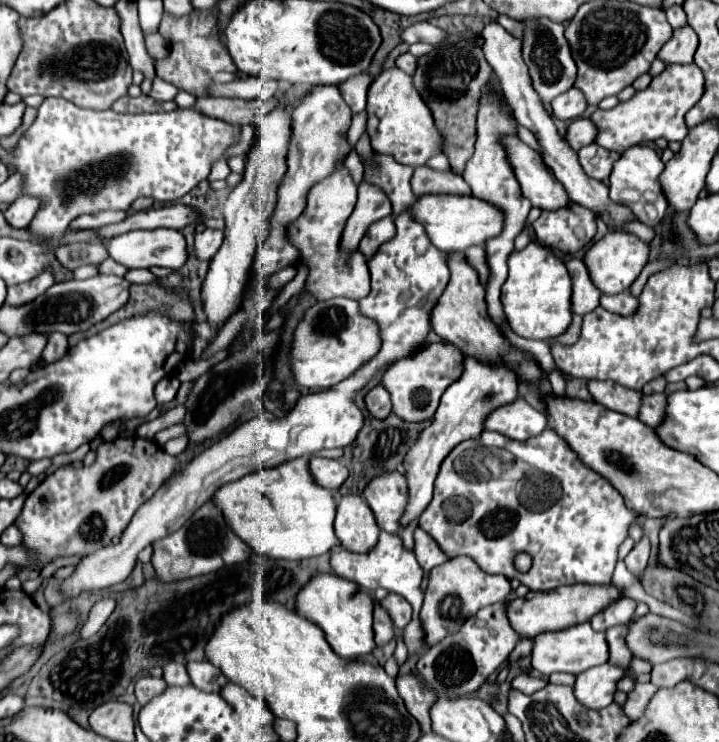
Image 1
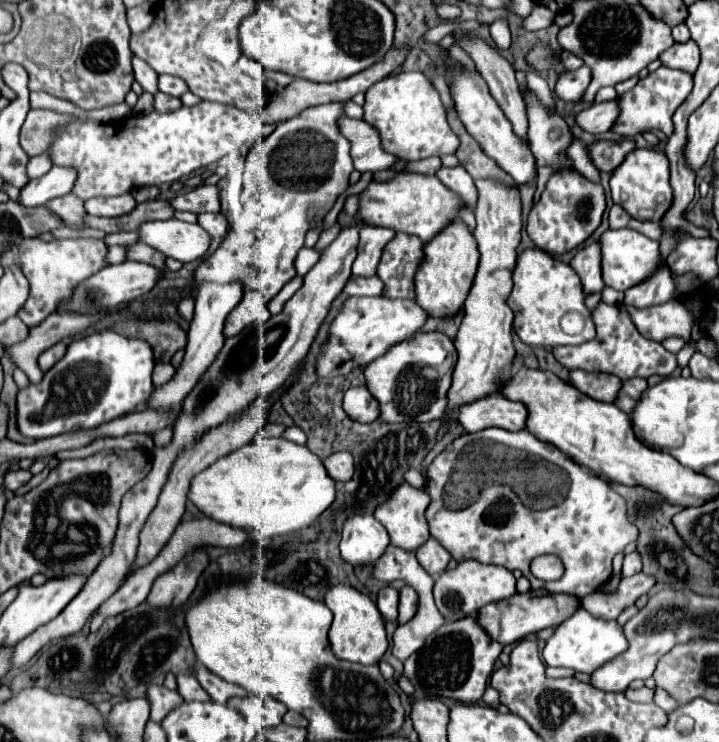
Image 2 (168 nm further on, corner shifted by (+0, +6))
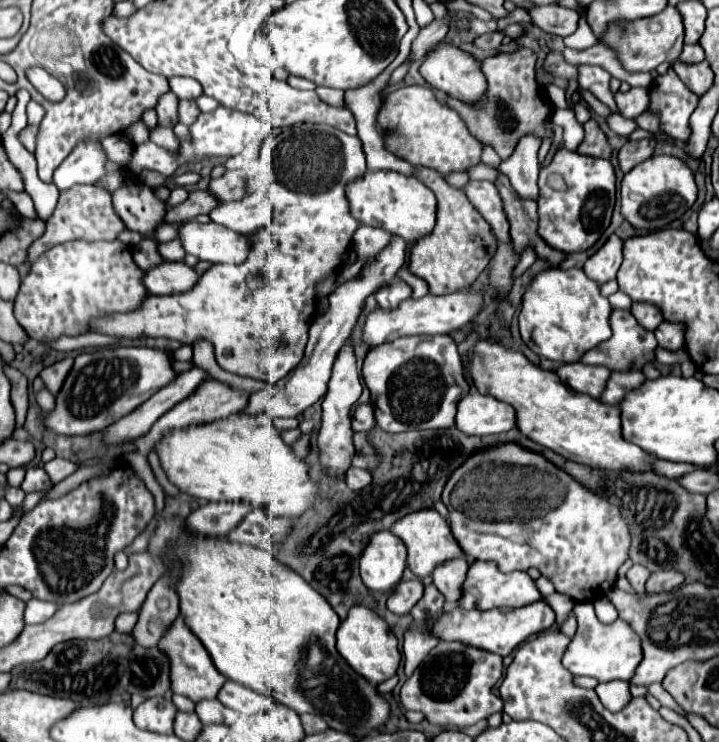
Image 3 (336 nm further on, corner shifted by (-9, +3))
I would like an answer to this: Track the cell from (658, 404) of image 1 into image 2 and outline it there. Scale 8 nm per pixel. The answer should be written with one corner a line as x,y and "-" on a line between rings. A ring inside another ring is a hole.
631,378
623,382
623,388
619,392
619,398
615,400
615,406
621,408
623,412
631,414
641,398
641,392
647,390
647,380
645,378

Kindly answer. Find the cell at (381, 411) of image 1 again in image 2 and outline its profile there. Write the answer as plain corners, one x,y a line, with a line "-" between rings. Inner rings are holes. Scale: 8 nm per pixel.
361,386
361,388
349,388
343,398
343,408
349,418
357,422
373,422
379,418
379,402
371,396
371,392

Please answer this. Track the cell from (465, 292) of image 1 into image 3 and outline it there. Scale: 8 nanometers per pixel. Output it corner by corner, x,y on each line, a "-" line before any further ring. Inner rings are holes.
416,167
414,177
422,183
430,185
438,201
438,217
434,225
434,233
430,237
420,237
410,249
410,271
422,277
430,285
432,295
448,295
462,287
470,287
478,275
490,265
496,253
496,237
486,219
480,217
478,209
470,203
464,189
456,189
446,183
446,179
426,167

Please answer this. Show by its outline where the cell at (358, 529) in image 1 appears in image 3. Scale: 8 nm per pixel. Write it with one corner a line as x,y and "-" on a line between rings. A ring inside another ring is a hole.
390,531
376,533
360,557
360,575
372,591
392,591
406,567
406,545

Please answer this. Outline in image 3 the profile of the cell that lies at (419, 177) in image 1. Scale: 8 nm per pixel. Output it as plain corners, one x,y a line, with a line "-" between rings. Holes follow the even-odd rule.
470,181
464,187
468,199
474,203
474,207
482,213
482,217
492,225
494,235
502,243
510,243
510,225
506,221
502,197
494,183
490,181

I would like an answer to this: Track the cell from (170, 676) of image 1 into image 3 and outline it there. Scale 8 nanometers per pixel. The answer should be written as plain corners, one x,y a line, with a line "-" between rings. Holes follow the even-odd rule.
218,699
214,701
200,701
196,705
196,715
200,717
200,721
204,725
212,725
212,723
224,723
224,725
234,725
238,719
238,713
234,713
232,709
224,707

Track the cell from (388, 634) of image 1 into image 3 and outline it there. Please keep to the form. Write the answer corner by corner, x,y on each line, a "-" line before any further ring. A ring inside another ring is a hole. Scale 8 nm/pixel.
420,579
402,581
402,585
398,585
390,593
390,597
388,597
388,609
394,611
394,613
398,613
398,615
406,615
420,601
422,595
424,595
424,583

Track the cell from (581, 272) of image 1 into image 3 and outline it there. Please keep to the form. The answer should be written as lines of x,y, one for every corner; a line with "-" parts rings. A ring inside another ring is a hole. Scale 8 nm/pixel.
610,235
610,239
586,261
584,273
600,285
616,279
616,273
622,265
622,245
624,243
618,235

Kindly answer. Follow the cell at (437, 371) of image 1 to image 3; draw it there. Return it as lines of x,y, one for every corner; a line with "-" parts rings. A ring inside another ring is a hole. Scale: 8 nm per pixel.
448,335
402,337
386,345
376,345
366,353
362,379
370,389
370,403
374,405
376,425
388,433
402,433
406,429
446,429
454,425
456,405
460,399
468,395
470,389
470,385
464,379
464,367
456,343

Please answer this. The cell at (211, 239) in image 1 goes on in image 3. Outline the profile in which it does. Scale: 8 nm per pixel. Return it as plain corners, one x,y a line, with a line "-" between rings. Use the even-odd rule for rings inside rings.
246,195
242,201
230,201
230,205
218,205
210,219
214,223
226,225
236,233
250,235
266,227
272,219
272,205
258,195

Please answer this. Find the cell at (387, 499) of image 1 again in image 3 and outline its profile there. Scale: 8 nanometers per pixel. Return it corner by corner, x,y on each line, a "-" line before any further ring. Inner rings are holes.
422,509
422,511
410,513
404,519
396,521
390,527
390,531
396,537
400,537
404,541
404,545
408,547
408,569
414,575
418,575
420,579
432,575
432,571
438,565
442,565
444,561
450,561
450,559
456,559
456,557
464,557
458,541
454,539
454,535
450,531
450,525
446,523
444,517
440,517
440,513
436,509

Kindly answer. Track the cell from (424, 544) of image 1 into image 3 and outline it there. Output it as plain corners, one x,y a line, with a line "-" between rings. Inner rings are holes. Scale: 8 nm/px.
458,557
458,559
442,563
432,573
434,585
438,587
438,591
446,597
450,605
456,605
458,597
462,597
462,581
466,579
466,571
468,571
466,559

